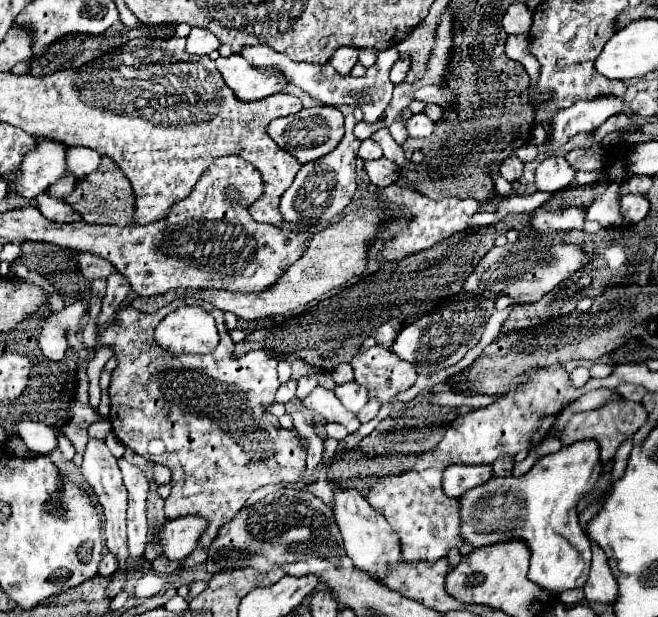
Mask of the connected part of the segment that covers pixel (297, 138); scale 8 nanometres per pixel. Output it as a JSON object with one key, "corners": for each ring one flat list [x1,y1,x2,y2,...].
{"corners":[[315,106,315,108,301,110,301,112,293,114,293,116,277,118,277,120,273,120,269,124,267,132,275,140,277,146,281,146,289,154,293,154,303,164,329,154,331,150,337,148,337,142,341,142,341,138,345,136,343,114,333,106]]}

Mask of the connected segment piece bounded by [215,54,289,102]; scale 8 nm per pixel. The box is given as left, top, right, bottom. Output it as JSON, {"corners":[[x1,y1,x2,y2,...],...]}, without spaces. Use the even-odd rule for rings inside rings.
{"corners":[[231,54,229,58,217,58,215,62,225,84,241,102,255,102,273,96,289,84,287,76,281,70,257,68,239,54]]}

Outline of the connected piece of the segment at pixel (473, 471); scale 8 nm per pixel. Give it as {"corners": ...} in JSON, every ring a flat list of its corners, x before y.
{"corners":[[453,464,443,472,443,492,449,498,459,498,465,490,471,490,479,484,485,484,493,476,491,466,467,466]]}

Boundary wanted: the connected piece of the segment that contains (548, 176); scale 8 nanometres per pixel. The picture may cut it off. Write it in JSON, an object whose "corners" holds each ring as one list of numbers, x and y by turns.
{"corners":[[549,156,545,158,535,174,535,186,541,190,559,190,573,184,575,170,567,164,563,156]]}

